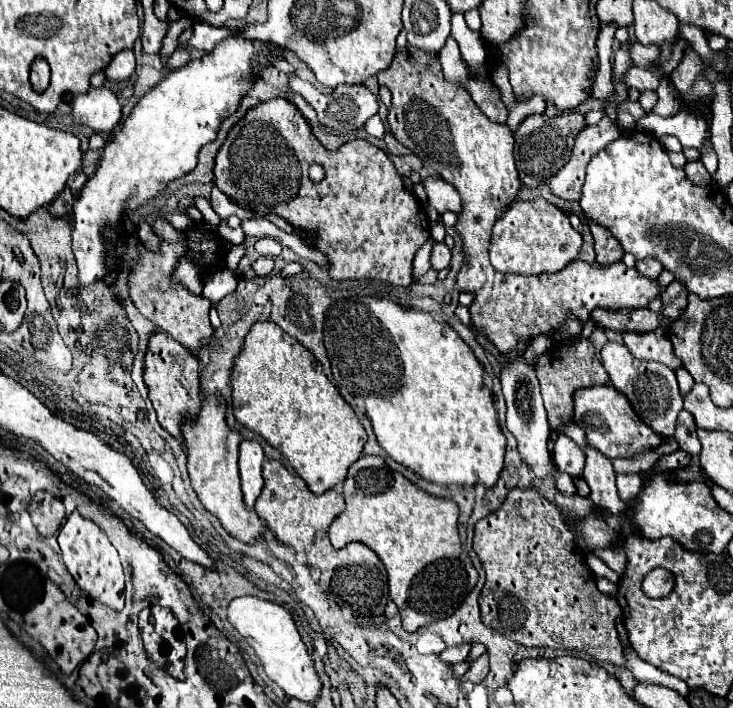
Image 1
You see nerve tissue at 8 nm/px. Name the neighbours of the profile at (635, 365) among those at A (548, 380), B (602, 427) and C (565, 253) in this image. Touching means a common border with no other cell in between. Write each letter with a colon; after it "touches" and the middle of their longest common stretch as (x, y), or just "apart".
A: touches (605, 370)
B: touches (636, 412)
C: apart

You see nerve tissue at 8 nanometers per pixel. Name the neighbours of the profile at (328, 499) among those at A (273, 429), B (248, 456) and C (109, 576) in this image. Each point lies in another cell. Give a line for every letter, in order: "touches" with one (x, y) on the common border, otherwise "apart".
A: touches (305, 482)
B: touches (262, 485)
C: apart

